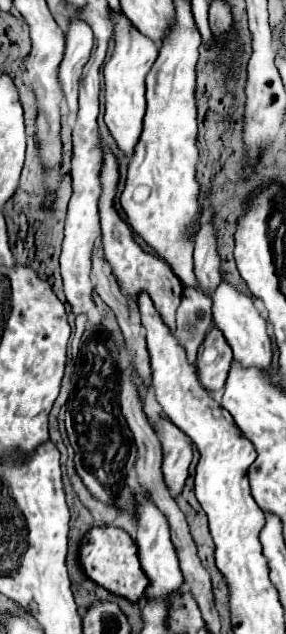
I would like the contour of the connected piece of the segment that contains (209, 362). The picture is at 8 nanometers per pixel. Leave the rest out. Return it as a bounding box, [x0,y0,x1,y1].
[198,328,232,396]

